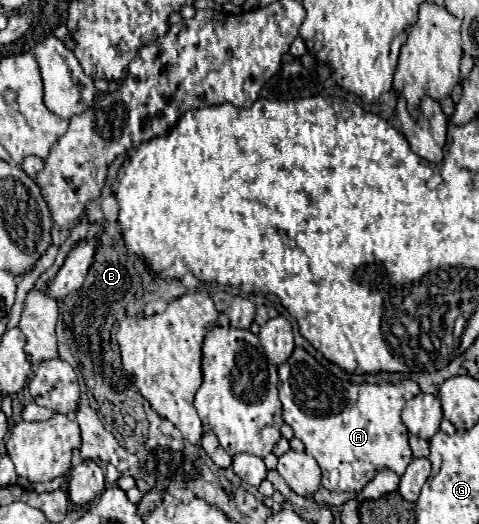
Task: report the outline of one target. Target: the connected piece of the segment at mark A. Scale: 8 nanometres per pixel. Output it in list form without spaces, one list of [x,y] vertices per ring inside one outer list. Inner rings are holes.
[[[295,347],[291,357],[287,359],[287,365],[289,365],[289,377],[283,379],[279,385],[279,399],[283,403],[283,421],[293,429],[295,437],[303,441],[305,453],[319,463],[323,473],[321,485],[325,489],[337,491],[337,493],[343,493],[343,491],[361,493],[361,489],[379,471],[389,469],[389,471],[395,471],[397,475],[405,473],[407,465],[413,461],[413,453],[409,447],[409,431],[401,421],[401,409],[409,399],[421,393],[415,381],[403,379],[399,383],[381,383],[381,385],[363,383],[359,387],[357,383],[335,377],[303,347]]]

